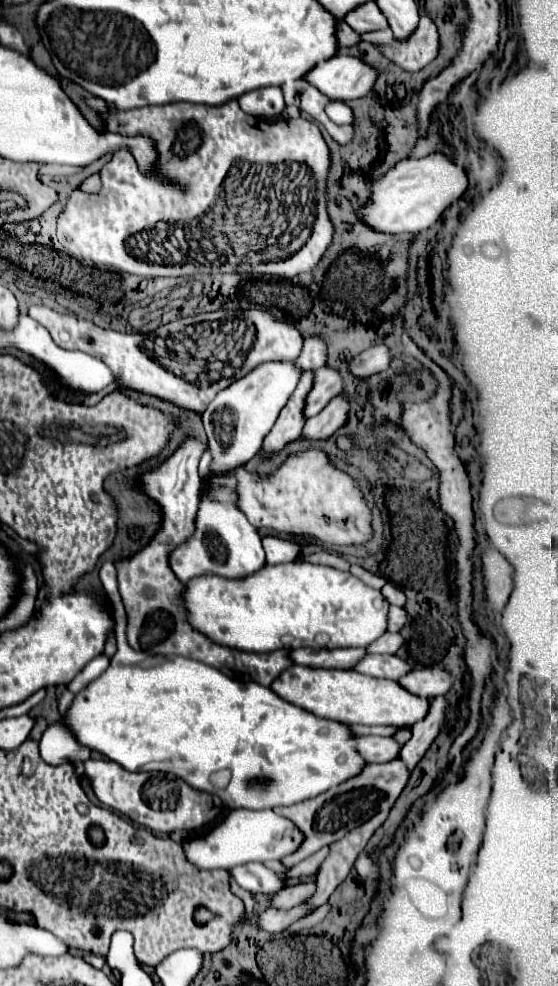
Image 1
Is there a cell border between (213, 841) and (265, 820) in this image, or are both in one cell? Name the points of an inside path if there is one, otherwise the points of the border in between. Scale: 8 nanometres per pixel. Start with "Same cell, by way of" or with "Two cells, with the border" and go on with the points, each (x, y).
Same cell, by way of (263, 822)

